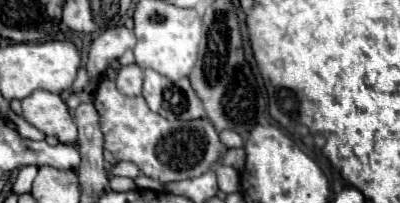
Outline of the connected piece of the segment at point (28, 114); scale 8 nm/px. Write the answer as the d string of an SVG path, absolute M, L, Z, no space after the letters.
M35 90L31 96L21 100L23 118L45 136L55 136L63 144L77 144L77 126L67 104L59 94Z

